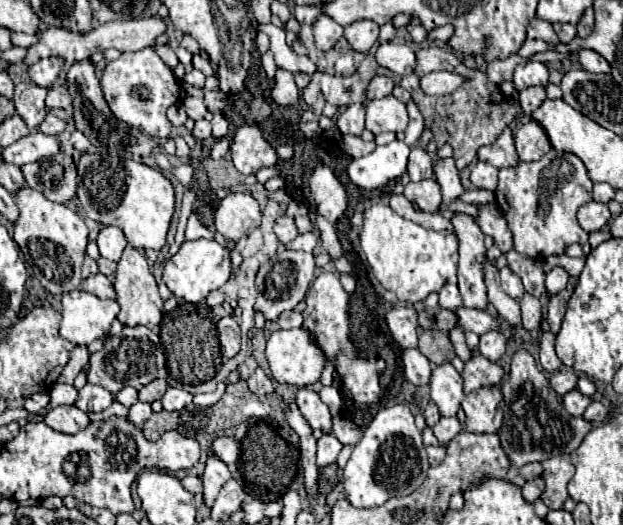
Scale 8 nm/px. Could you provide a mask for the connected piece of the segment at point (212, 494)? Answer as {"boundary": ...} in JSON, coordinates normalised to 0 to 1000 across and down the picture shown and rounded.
{"boundary":[[[335,865],[332,888],[329,888],[329,903],[326,903],[326,949],[329,949],[329,964],[332,968],[342,964],[342,956],[348,949],[355,926],[368,910],[374,910],[374,903],[368,899],[368,891],[355,876],[339,872],[339,865]]]}

